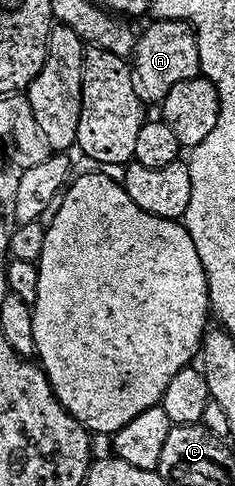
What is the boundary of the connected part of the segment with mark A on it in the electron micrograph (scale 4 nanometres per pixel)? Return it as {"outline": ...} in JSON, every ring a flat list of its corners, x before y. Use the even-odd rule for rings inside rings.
{"outline":[[154,19,151,22,134,43,133,69,141,94,148,101,159,102,176,82,200,75,201,63,196,33,186,21]]}

